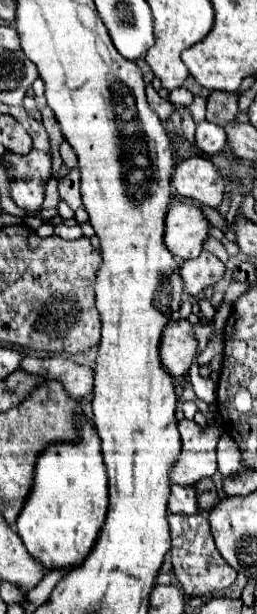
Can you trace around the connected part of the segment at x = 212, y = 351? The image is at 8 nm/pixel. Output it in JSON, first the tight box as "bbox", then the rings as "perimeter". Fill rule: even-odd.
{"bbox":[198,330,224,364],"perimeter":[[[216,330],[216,332],[212,334],[212,338],[210,338],[210,342],[208,342],[208,346],[206,346],[206,350],[198,356],[198,364],[210,364],[212,358],[222,356],[222,350],[224,350],[222,338],[224,338],[224,336],[222,336],[220,330]]]}

